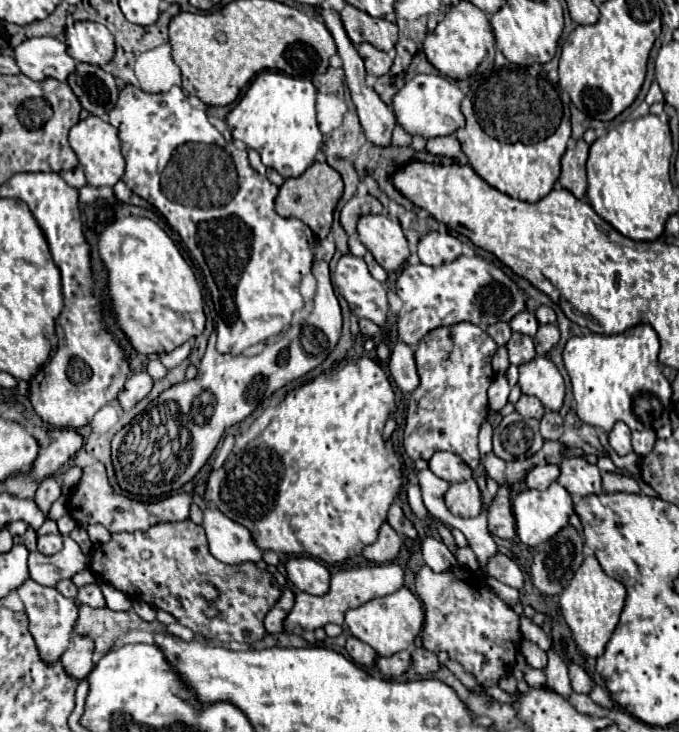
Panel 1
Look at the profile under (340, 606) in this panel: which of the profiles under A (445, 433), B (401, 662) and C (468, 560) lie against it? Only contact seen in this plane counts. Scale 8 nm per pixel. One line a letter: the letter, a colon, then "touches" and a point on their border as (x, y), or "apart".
A: apart
B: apart
C: apart

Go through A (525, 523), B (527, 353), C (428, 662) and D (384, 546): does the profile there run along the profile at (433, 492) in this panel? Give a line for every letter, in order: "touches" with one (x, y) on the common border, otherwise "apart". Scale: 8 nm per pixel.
A: apart
B: apart
C: apart
D: apart

